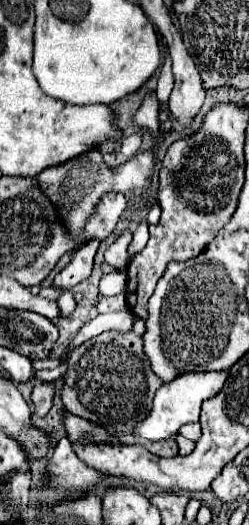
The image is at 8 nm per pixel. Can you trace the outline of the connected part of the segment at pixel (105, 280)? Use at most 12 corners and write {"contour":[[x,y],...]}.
{"contour":[[125,272],[103,274],[99,292],[103,296],[123,294]]}

